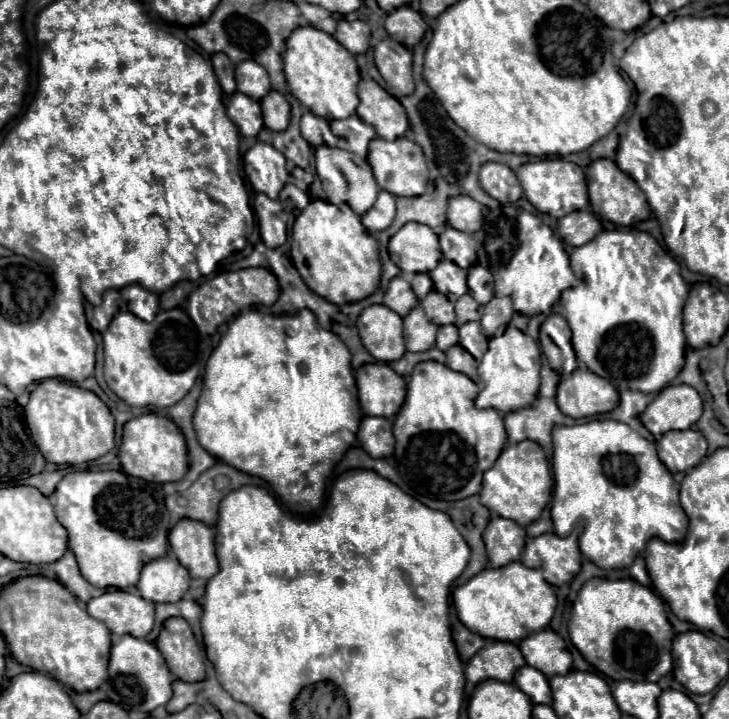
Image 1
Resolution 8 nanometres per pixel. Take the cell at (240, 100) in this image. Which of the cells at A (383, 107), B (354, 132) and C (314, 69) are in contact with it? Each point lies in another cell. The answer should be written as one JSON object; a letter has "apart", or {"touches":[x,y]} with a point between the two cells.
{"A":"apart","B":"apart","C":"apart"}

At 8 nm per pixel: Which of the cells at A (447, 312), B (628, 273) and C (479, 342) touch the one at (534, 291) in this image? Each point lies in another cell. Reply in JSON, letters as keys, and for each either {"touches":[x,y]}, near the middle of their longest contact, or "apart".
{"A":"apart","B":{"touches":[568,288]},"C":"apart"}

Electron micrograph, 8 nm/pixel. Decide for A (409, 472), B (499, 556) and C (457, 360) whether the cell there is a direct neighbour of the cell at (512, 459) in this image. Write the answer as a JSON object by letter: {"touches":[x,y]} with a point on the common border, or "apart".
{"A":{"touches":[489,469]},"B":{"touches":[509,519]},"C":"apart"}

